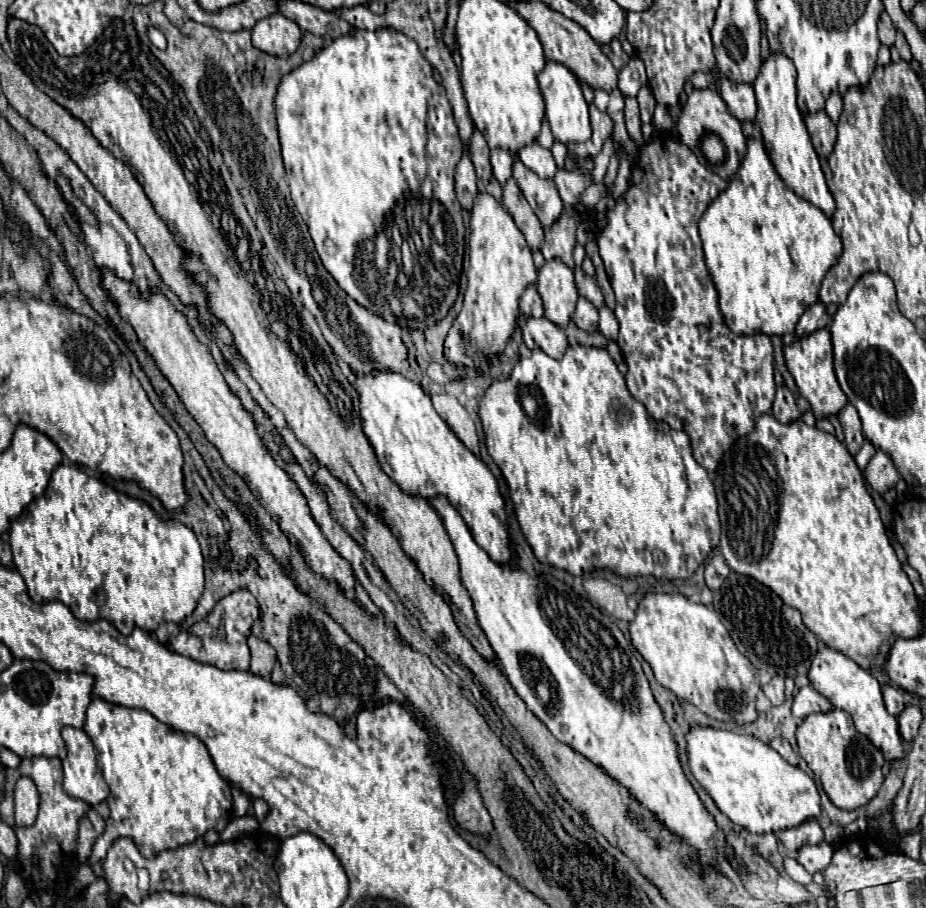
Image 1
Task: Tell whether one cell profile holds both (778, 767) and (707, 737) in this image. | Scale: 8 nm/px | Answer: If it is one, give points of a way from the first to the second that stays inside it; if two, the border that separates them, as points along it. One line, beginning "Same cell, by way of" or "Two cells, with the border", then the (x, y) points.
Same cell, by way of (765, 762)

